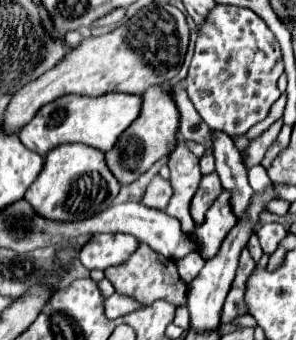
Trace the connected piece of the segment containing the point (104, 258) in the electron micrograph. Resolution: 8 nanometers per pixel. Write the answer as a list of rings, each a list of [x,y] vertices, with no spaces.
[[[98,233],[82,247],[80,261],[86,269],[106,269],[126,261],[136,245],[138,239],[128,233]]]

